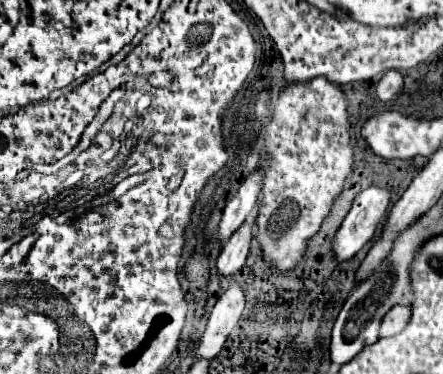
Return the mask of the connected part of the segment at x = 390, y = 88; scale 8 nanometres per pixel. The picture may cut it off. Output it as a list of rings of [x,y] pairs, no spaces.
[[[390,70],[378,82],[378,98],[384,100],[384,102],[386,100],[394,100],[402,92],[402,86],[404,86],[402,74],[396,72],[396,70]]]

